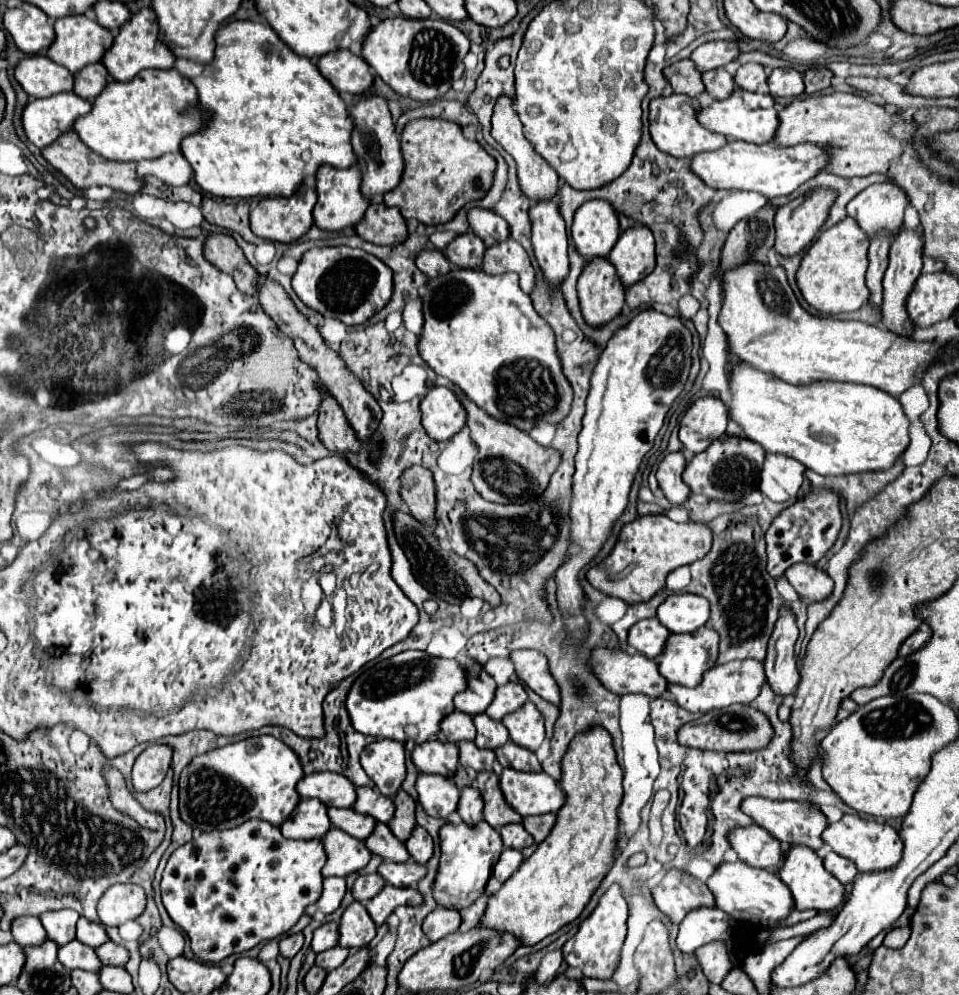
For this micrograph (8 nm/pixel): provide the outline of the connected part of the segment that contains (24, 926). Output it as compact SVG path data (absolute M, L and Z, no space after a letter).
M22 916L22 918L14 920L12 936L22 948L40 946L40 944L44 944L48 940L46 930L42 928L40 918L36 918L36 916L32 916L32 918L30 916Z

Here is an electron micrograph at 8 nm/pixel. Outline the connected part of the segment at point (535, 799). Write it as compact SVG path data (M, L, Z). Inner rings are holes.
M504 770L500 776L500 788L506 802L520 812L522 818L548 812L556 814L566 802L564 790L546 772Z

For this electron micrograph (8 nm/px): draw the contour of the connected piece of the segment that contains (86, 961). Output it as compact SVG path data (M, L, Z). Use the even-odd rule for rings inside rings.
M78 940L68 942L66 946L58 948L58 960L68 968L68 970L90 970L90 972L100 972L100 968L104 966L98 958L98 954L94 952L94 948L84 946Z

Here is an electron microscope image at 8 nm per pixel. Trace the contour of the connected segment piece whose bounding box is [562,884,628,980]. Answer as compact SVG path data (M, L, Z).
M612 884L606 894L600 898L594 912L580 924L580 930L574 938L570 938L564 946L564 960L570 968L580 968L584 976L590 978L610 978L616 970L616 964L620 960L620 950L626 938L626 918L628 918L628 906L622 898L622 890L618 884Z

